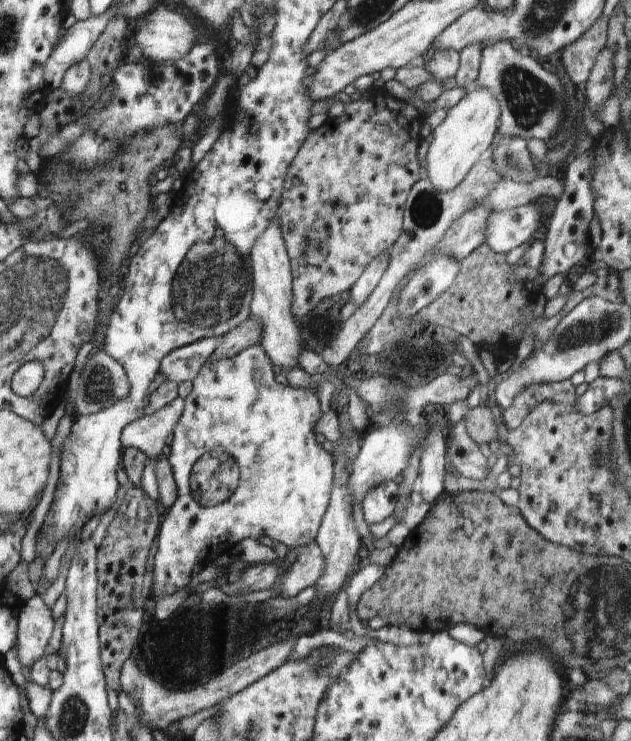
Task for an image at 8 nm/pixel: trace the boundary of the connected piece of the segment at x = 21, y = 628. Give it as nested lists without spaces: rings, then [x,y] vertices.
[[[34,595],[32,598],[24,602],[19,616],[17,618],[17,657],[22,666],[32,666],[32,663],[43,656],[44,648],[52,636],[54,628],[54,620],[51,616],[51,607],[43,600],[41,595]]]

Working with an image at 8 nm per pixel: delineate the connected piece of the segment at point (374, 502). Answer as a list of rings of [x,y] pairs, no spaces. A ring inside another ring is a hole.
[[[394,481],[375,486],[368,490],[363,498],[362,512],[364,520],[368,526],[378,524],[386,520],[394,512],[397,496],[399,495],[399,486]]]

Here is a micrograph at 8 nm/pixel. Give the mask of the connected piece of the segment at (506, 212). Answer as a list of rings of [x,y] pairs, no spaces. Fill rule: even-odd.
[[[535,202],[494,211],[485,222],[484,245],[497,253],[506,254],[512,248],[540,236],[542,224],[543,213]]]

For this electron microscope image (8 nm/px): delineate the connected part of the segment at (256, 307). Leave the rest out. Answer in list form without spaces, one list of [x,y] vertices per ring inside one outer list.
[[[276,218],[268,228],[258,235],[252,245],[249,259],[252,264],[253,297],[250,317],[261,322],[261,342],[265,353],[274,364],[285,371],[299,366],[299,356],[303,343],[299,326],[291,313],[292,273],[283,234]]]

